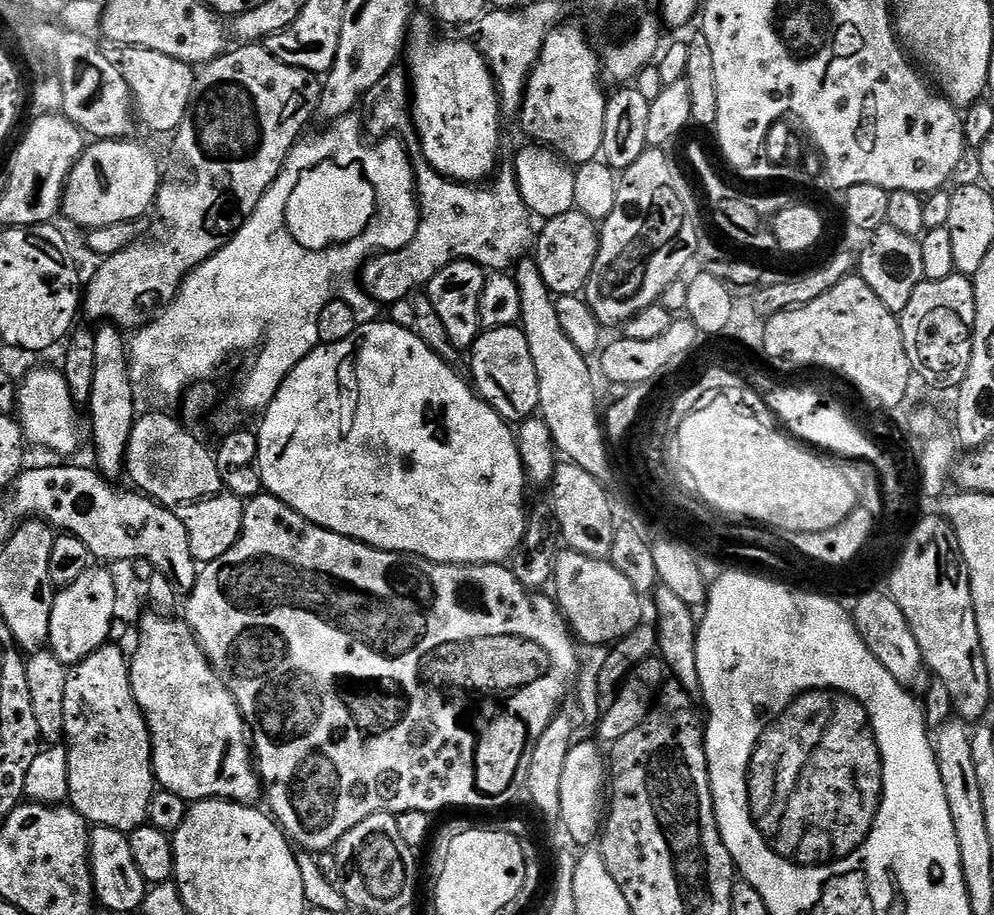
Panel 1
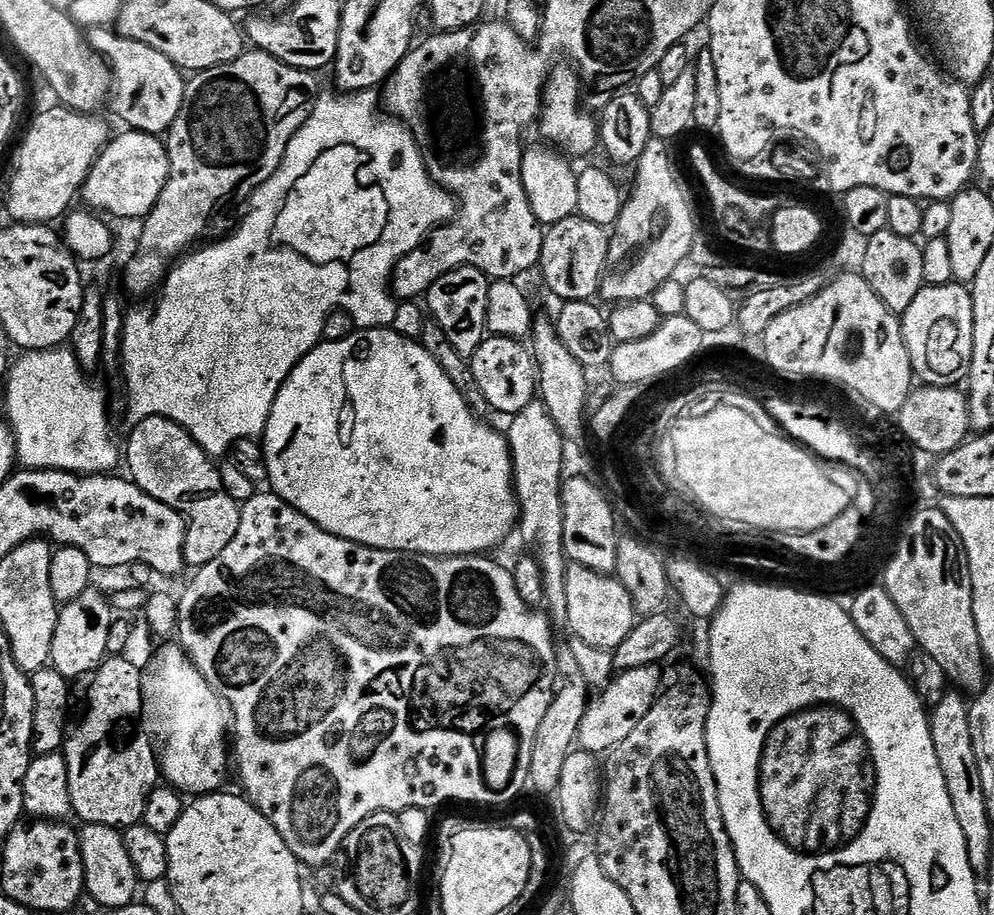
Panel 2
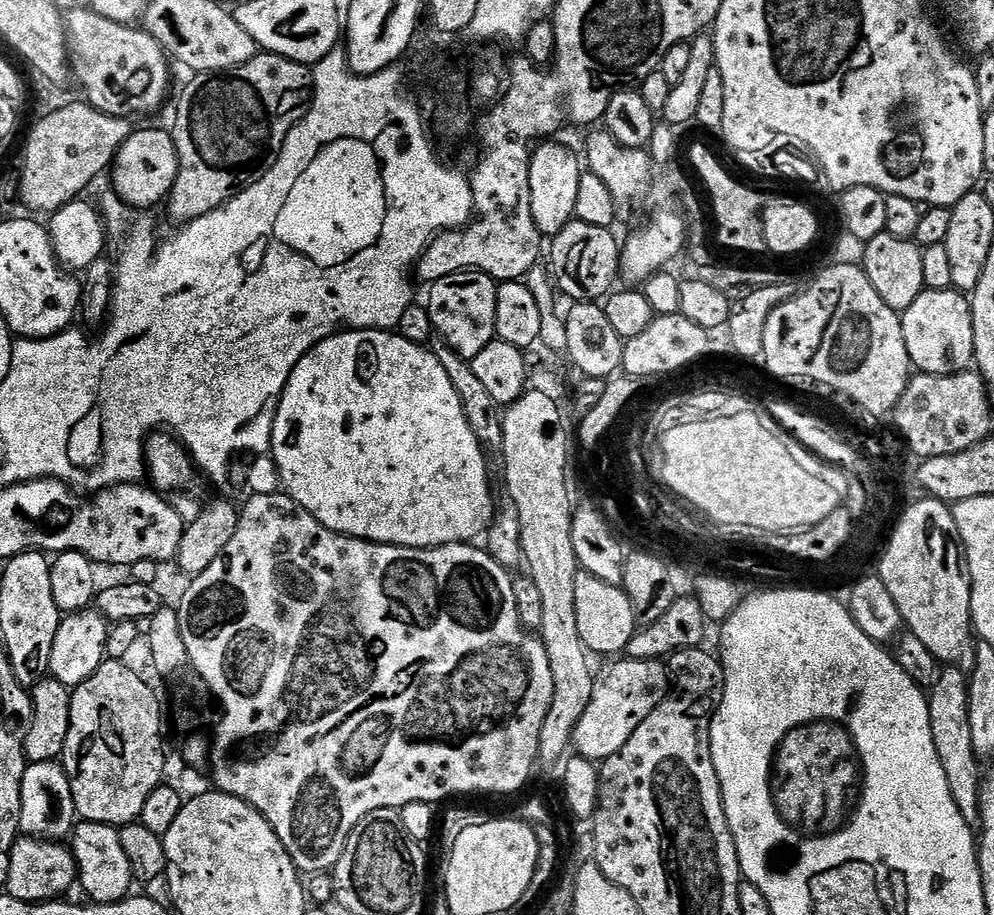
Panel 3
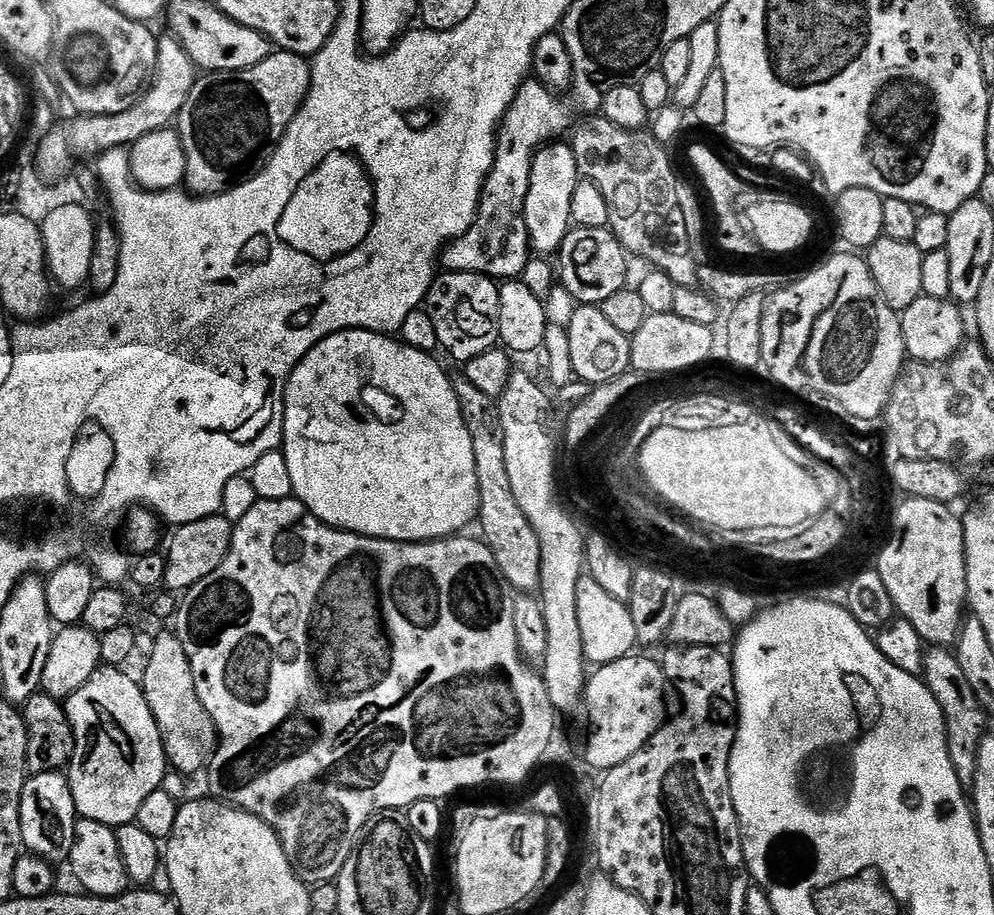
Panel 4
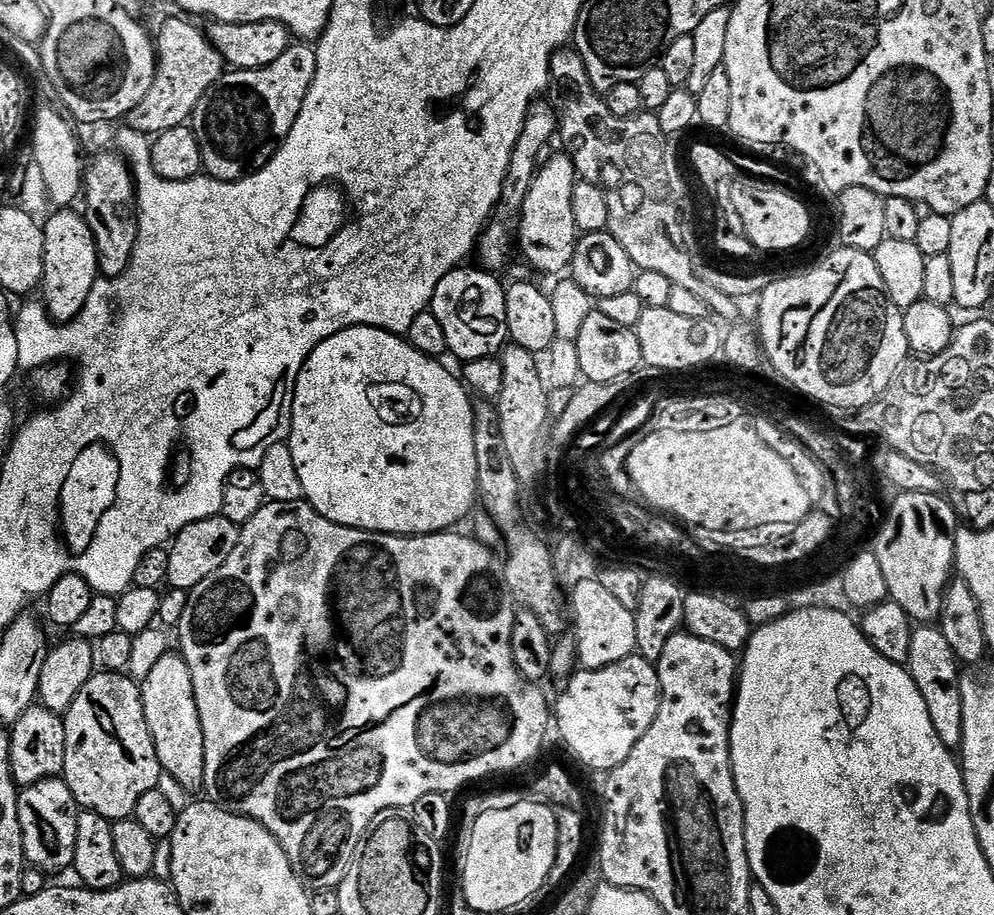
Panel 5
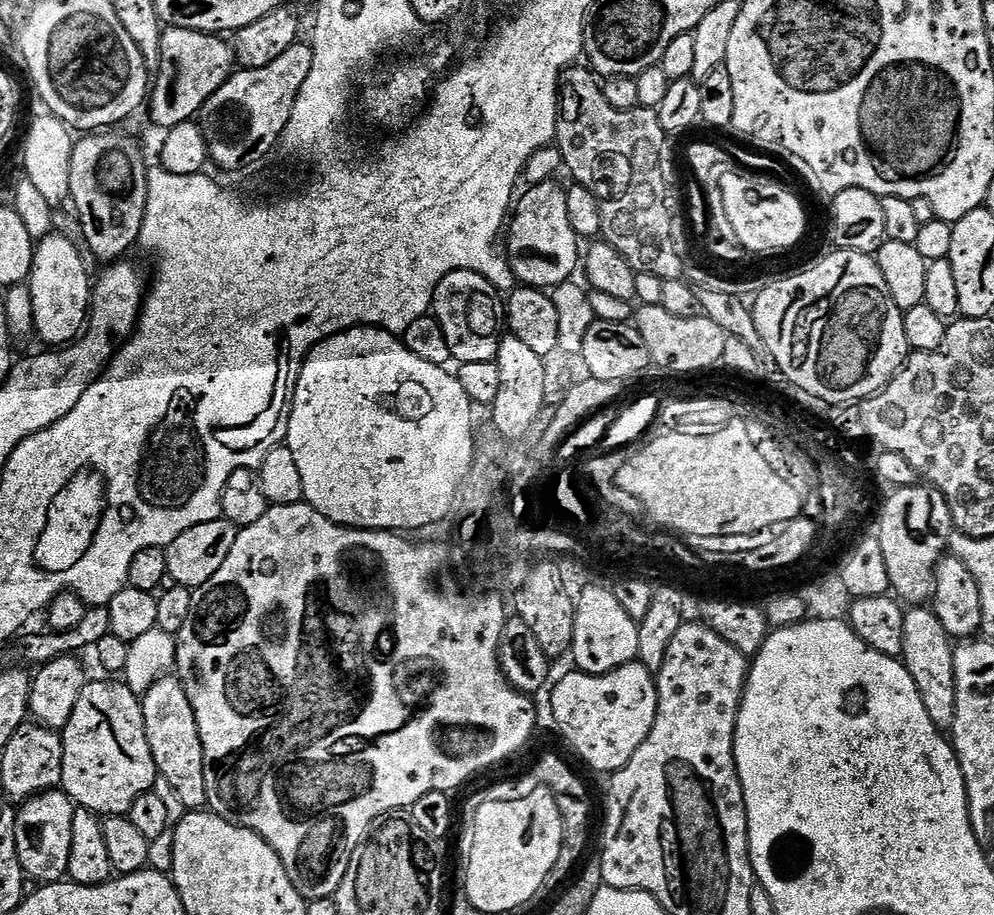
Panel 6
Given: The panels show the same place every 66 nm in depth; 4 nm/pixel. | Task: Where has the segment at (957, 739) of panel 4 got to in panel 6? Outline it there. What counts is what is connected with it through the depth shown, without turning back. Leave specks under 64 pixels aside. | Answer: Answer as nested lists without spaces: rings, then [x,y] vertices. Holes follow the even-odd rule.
[[[912,606],[905,611],[902,622],[902,642],[904,655],[902,663],[910,678],[918,686],[918,694],[922,694],[922,702],[926,706],[926,714],[936,722],[937,728],[944,730],[954,718],[954,702],[956,687],[954,686],[954,641],[946,634],[946,626],[938,622],[938,618],[928,606]]]

